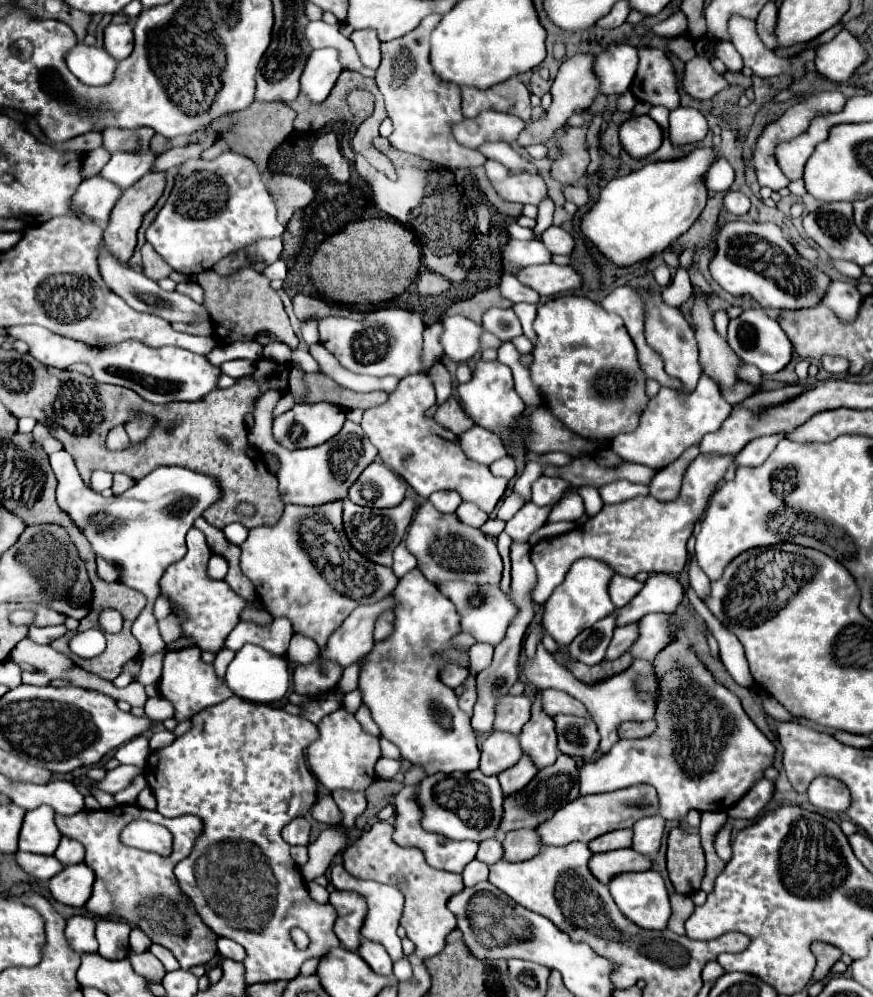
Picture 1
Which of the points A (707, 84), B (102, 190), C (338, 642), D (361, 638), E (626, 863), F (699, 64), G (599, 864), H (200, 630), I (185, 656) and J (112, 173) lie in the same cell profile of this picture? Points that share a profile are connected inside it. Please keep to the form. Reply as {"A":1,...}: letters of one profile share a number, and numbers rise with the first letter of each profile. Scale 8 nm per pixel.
{"A":1,"B":2,"C":3,"D":3,"E":4,"F":1,"G":4,"H":5,"I":6,"J":7}

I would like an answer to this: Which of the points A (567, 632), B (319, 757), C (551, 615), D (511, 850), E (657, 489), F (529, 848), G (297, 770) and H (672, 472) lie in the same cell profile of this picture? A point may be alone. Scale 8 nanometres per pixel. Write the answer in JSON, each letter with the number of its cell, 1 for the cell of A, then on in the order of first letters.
{"A":1,"B":2,"C":1,"D":3,"E":4,"F":3,"G":5,"H":4}

